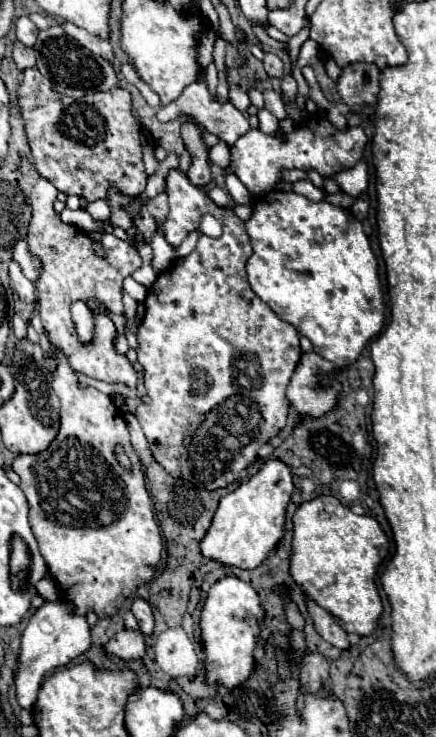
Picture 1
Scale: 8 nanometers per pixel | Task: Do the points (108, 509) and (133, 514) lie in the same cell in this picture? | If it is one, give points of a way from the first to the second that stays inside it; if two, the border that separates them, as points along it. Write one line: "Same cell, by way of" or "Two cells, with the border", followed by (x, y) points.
Same cell, by way of (124, 506)

